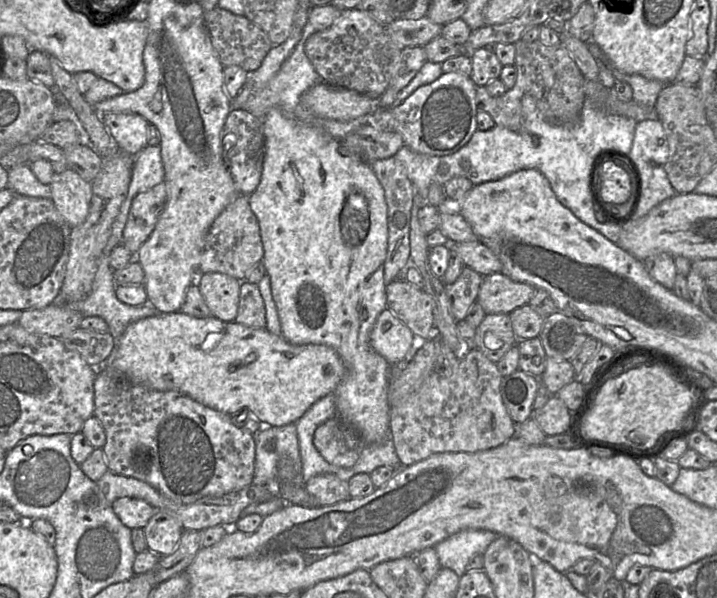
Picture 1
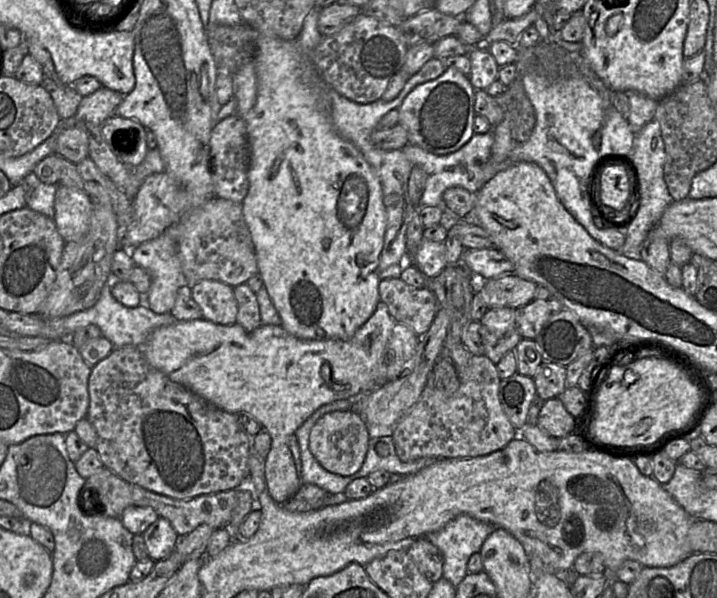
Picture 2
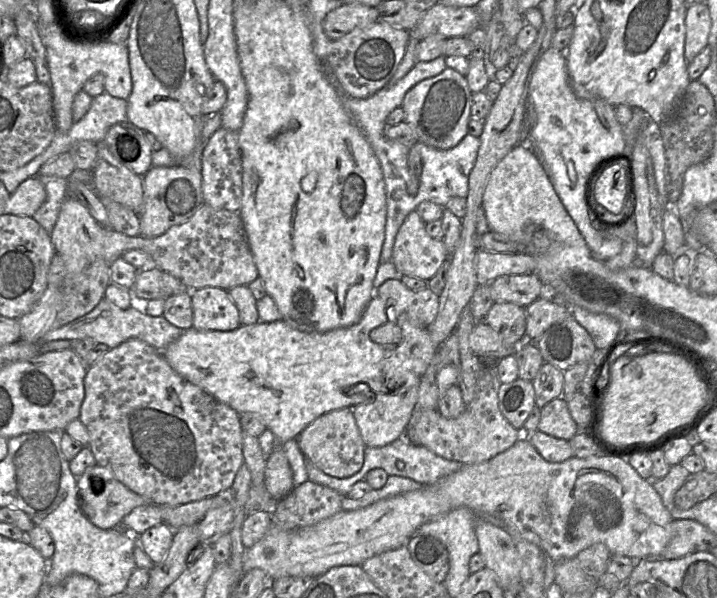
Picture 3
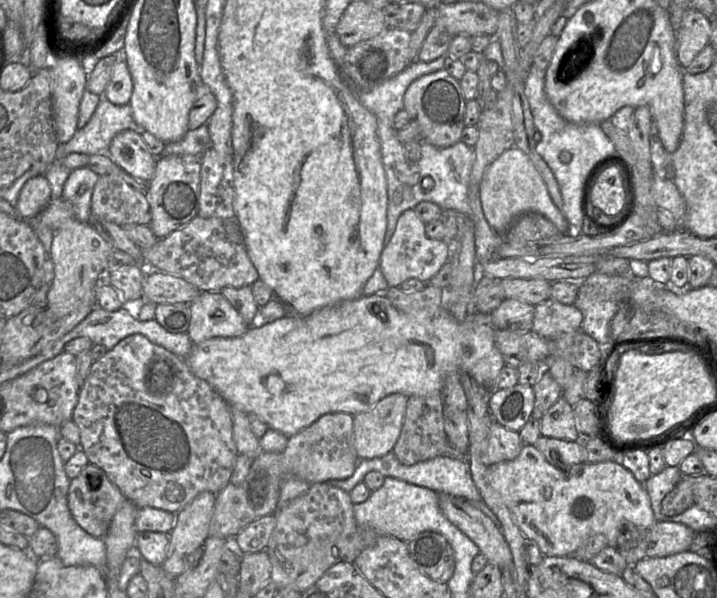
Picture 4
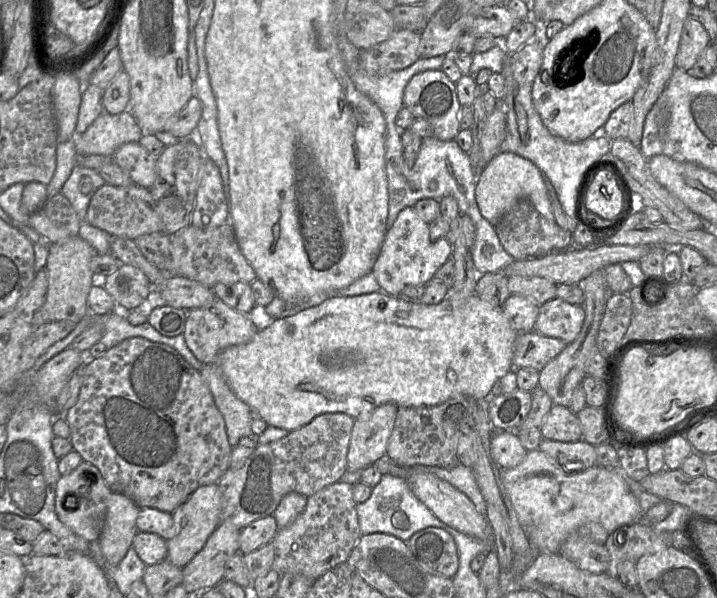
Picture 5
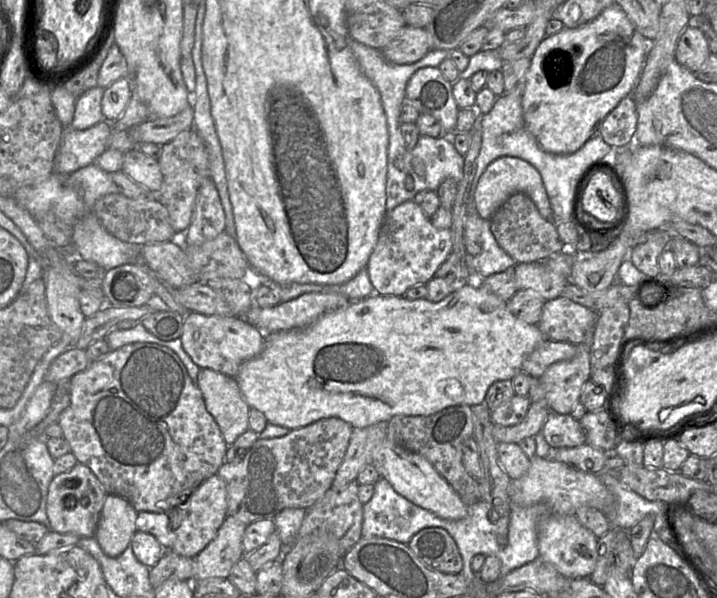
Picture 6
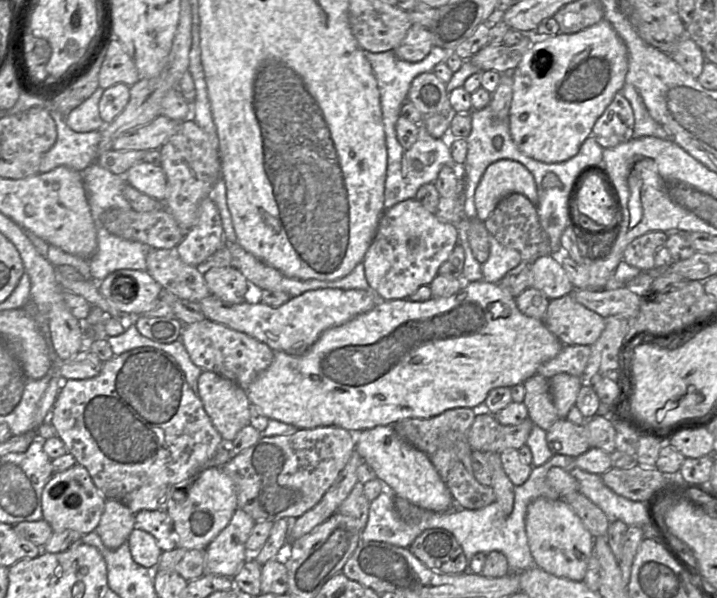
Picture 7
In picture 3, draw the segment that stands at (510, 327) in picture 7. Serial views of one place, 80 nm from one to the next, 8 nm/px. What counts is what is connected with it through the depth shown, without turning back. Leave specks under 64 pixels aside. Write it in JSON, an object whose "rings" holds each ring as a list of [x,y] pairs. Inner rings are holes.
{"rings":[[[374,294],[360,320],[349,327],[328,332],[305,331],[282,319],[252,325],[241,324],[231,331],[200,331],[191,327],[161,352],[172,369],[185,380],[239,414],[257,415],[273,432],[277,446],[266,457],[265,487],[273,499],[279,500],[295,487],[293,473],[283,450],[285,442],[297,439],[303,429],[326,412],[340,408],[352,409],[374,400],[378,394],[388,394],[419,384],[437,349],[427,329],[399,320],[394,309],[387,308],[384,300]]]}

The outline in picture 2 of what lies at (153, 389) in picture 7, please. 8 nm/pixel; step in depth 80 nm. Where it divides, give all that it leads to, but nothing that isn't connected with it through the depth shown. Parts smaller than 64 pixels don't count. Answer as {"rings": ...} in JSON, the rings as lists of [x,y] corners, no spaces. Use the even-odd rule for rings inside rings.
{"rings":[[[126,345],[114,348],[110,354],[91,368],[88,379],[89,407],[86,418],[97,433],[95,449],[102,464],[121,479],[139,485],[149,491],[174,499],[191,499],[204,494],[217,493],[238,487],[248,478],[248,458],[250,455],[251,436],[240,426],[236,414],[222,410],[205,399],[170,380],[167,375],[149,364],[139,346]]]}

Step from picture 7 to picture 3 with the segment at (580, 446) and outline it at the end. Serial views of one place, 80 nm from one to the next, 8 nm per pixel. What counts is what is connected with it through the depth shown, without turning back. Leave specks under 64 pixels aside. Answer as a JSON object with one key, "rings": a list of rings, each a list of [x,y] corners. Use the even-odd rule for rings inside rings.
{"rings":[[[564,397],[553,399],[540,411],[538,430],[556,438],[570,440],[580,430],[572,418]]]}

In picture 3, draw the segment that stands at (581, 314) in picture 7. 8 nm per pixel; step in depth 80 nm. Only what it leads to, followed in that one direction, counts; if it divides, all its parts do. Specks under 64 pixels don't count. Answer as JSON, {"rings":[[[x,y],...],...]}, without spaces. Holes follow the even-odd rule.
{"rings":[[[537,299],[526,309],[526,341],[536,342],[553,324],[571,316],[571,307],[565,307],[550,300]]]}

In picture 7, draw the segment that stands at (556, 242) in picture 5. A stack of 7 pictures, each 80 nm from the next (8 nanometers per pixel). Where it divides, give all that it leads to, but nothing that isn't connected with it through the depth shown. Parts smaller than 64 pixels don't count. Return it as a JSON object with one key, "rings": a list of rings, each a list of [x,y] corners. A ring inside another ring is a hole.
{"rings":[[[512,193],[503,198],[484,224],[488,233],[503,246],[518,251],[522,261],[534,261],[551,254],[549,238],[539,222],[536,205],[523,194]]]}

